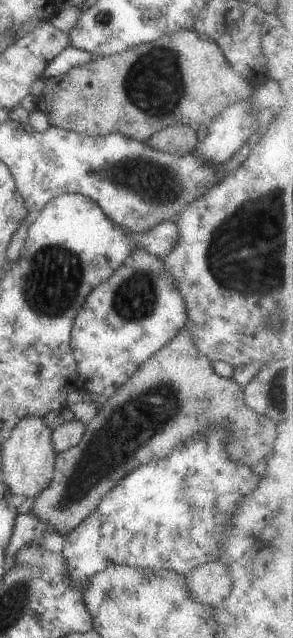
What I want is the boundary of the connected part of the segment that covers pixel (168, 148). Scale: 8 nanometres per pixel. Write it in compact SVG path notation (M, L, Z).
M186 125L169 126L149 136L144 144L165 154L183 156L192 152L196 146L198 141L195 132Z

